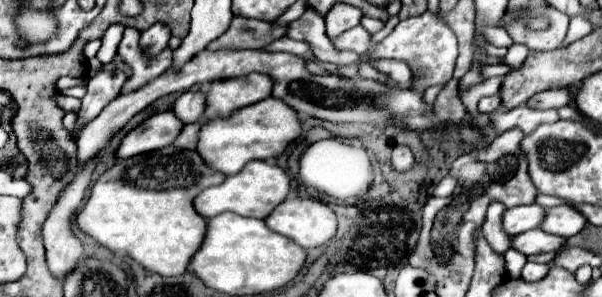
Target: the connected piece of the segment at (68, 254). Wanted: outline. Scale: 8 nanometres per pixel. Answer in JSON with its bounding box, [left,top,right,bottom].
[43,159,95,281]

